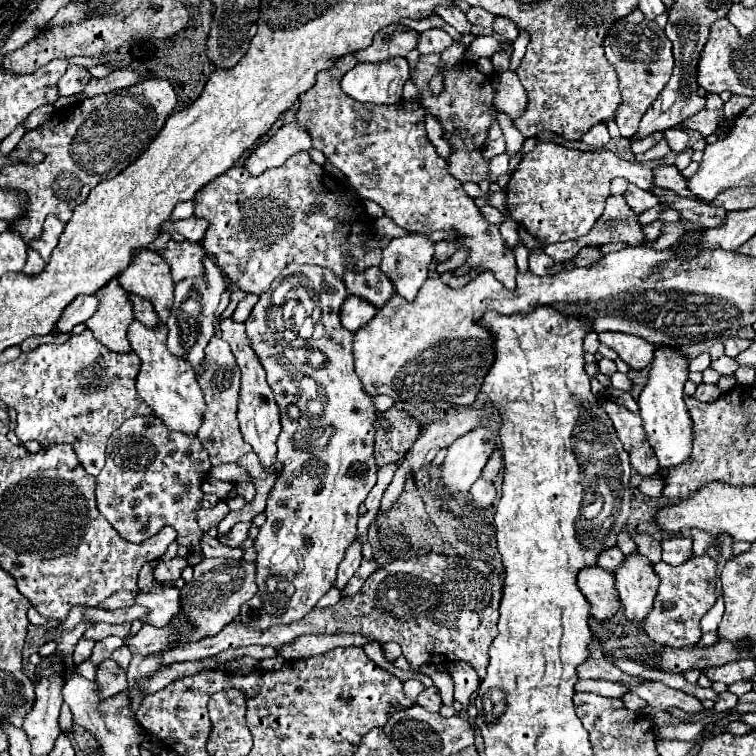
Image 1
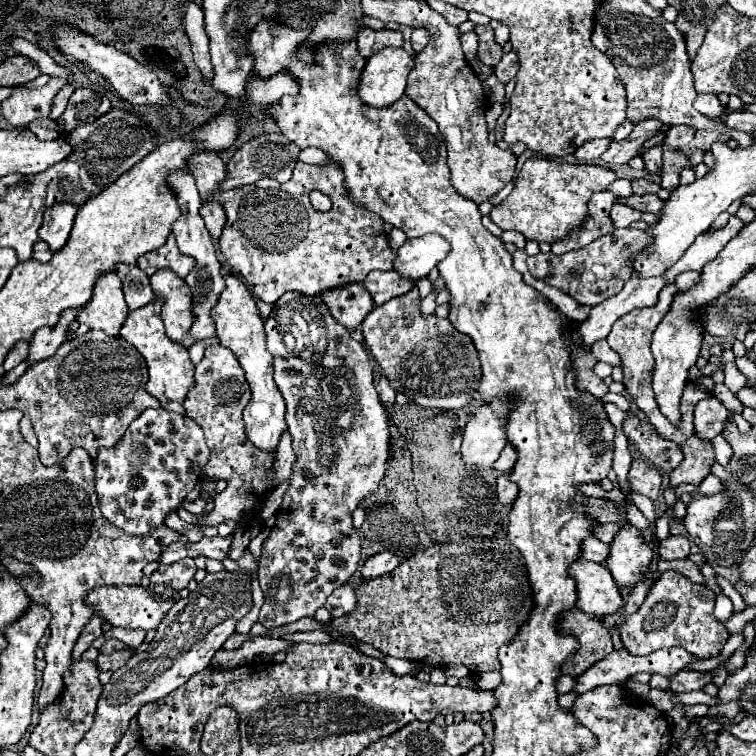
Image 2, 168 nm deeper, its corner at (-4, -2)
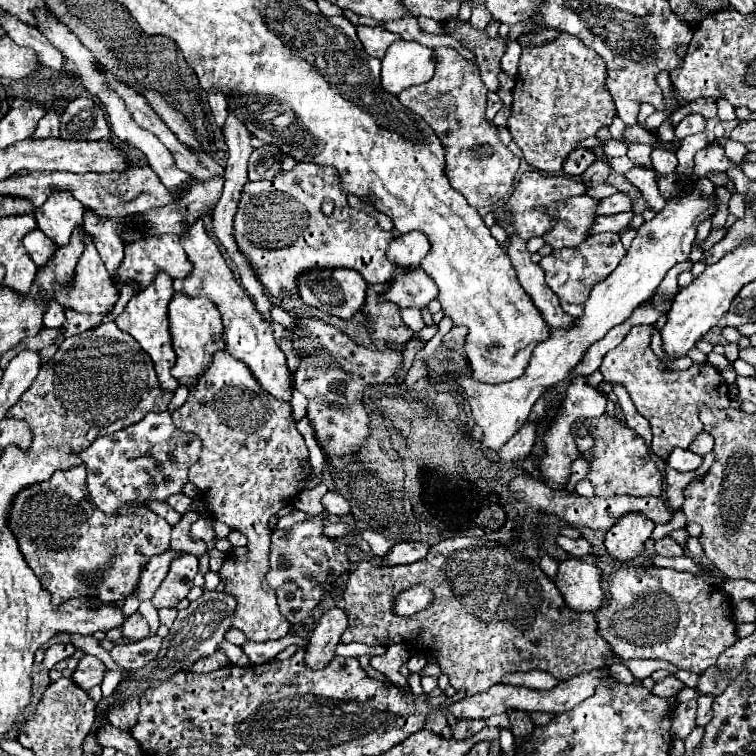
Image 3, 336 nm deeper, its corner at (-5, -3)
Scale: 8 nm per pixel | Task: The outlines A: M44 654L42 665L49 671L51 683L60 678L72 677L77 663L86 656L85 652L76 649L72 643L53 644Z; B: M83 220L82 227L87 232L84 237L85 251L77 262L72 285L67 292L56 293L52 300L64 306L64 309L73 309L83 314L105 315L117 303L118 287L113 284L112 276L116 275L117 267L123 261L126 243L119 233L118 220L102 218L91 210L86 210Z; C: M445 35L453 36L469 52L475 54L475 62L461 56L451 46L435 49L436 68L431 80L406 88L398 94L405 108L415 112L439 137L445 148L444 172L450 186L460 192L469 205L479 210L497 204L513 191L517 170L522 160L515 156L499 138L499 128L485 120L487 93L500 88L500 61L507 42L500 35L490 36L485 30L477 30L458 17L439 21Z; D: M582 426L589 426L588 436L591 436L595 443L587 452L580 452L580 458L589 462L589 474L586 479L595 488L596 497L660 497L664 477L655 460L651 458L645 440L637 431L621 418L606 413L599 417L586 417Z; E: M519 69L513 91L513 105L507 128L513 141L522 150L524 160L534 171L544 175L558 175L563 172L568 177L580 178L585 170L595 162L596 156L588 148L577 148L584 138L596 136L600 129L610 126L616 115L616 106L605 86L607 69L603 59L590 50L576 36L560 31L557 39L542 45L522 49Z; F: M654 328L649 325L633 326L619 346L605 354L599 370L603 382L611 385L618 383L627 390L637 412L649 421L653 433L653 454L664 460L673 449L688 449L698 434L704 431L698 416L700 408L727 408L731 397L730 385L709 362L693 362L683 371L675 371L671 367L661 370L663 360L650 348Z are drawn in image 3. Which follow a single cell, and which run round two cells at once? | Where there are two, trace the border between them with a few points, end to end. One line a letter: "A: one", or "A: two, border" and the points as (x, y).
A: two, border (76, 649), (70, 656), (57, 661), (49, 670)
B: two, border (87, 235), (99, 255), (111, 276)
C: two, border (476, 64), (480, 79), (487, 91)
D: one
E: two, border (576, 146), (564, 158), (561, 166), (562, 171)
F: one

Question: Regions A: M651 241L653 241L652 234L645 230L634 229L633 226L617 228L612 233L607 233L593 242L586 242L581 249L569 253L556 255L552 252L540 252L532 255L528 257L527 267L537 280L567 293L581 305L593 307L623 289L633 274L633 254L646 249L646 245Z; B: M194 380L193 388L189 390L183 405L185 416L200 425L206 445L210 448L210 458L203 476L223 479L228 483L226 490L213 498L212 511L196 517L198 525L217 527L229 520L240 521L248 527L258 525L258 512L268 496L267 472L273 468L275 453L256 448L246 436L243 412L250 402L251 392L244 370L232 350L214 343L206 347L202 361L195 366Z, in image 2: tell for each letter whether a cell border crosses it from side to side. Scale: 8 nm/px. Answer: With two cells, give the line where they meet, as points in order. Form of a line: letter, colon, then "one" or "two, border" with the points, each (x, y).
A: one
B: one

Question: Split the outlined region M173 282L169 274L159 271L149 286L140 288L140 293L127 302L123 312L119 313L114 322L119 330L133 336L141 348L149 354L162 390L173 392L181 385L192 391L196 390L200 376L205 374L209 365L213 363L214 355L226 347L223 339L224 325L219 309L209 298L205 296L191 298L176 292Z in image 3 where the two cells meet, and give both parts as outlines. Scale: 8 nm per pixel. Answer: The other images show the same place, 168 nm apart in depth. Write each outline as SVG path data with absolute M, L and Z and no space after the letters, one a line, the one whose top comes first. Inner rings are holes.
M159 271L153 282L145 288L140 288L140 293L127 302L123 312L119 313L114 322L119 330L133 336L141 348L149 354L158 376L162 390L175 391L180 384L173 378L172 368L175 365L176 355L172 345L168 306L174 298L176 290L169 274Z
M181 292L175 293L168 310L172 345L176 355L172 368L173 378L188 391L196 390L200 376L205 374L209 365L213 363L214 355L226 347L221 314L209 298L205 296L191 298Z

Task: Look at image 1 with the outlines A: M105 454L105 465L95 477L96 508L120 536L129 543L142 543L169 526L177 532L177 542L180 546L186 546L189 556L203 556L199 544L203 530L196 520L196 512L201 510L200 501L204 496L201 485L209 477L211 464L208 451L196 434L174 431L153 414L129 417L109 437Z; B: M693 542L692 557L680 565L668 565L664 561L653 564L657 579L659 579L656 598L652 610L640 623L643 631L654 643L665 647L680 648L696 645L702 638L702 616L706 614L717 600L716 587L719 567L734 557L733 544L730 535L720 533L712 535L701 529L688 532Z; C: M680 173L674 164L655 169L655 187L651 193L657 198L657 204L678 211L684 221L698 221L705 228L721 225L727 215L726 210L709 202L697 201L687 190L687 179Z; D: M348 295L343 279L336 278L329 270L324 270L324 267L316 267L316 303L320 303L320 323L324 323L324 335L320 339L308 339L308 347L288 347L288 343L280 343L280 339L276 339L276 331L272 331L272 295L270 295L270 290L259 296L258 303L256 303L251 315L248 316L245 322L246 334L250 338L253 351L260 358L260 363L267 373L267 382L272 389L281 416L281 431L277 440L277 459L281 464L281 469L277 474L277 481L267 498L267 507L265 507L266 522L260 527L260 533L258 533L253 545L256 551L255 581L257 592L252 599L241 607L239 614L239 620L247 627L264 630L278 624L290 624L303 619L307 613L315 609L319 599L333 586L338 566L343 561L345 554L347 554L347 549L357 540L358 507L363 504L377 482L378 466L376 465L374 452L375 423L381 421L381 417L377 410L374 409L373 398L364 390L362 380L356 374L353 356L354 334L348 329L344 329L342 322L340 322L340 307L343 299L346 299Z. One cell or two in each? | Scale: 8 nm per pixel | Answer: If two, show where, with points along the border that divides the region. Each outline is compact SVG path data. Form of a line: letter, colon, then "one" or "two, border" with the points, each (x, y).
A: one
B: two, border (693, 554), (707, 554), (718, 567)
C: two, border (655, 187), (660, 186), (673, 190), (682, 196), (693, 197)
D: one

